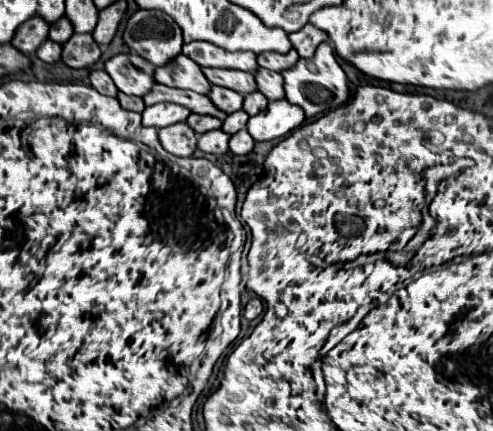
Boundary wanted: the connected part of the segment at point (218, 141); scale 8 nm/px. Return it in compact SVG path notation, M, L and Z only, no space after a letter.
M223 129L211 131L211 133L203 133L199 137L197 147L205 153L213 153L213 155L223 155L229 149L229 133L225 133Z

